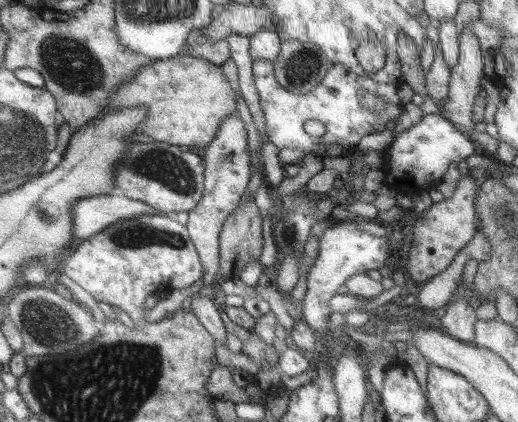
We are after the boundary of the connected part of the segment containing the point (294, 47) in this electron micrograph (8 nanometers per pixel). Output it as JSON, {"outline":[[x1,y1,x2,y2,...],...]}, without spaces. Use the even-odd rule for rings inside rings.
{"outline":[[285,40,280,48,274,61,275,78,281,87,293,94,309,94,333,65,311,42]]}

